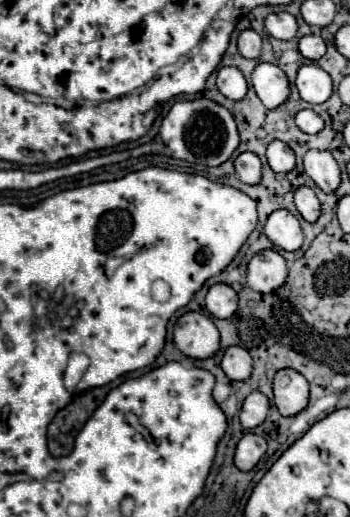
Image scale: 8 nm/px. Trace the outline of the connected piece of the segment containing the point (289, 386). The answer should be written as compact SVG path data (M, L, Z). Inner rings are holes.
M283 368L273 378L273 402L283 416L293 416L307 406L309 384L293 368Z

